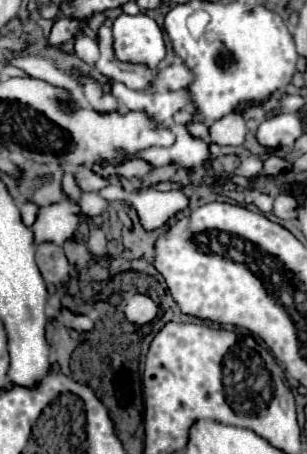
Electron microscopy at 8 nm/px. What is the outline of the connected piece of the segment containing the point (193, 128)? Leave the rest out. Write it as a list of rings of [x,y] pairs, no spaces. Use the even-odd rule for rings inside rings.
[[[194,115],[194,121],[188,125],[188,131],[194,137],[200,137],[200,139],[206,139],[208,141],[208,123],[200,115]]]

